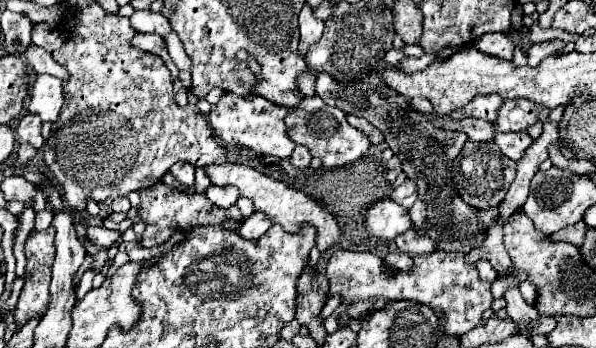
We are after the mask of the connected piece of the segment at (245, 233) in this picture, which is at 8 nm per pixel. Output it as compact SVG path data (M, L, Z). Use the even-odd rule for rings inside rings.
M254 212L252 216L248 216L248 218L242 222L238 234L240 234L244 240L258 240L270 226L272 226L272 222L266 218L264 212Z

